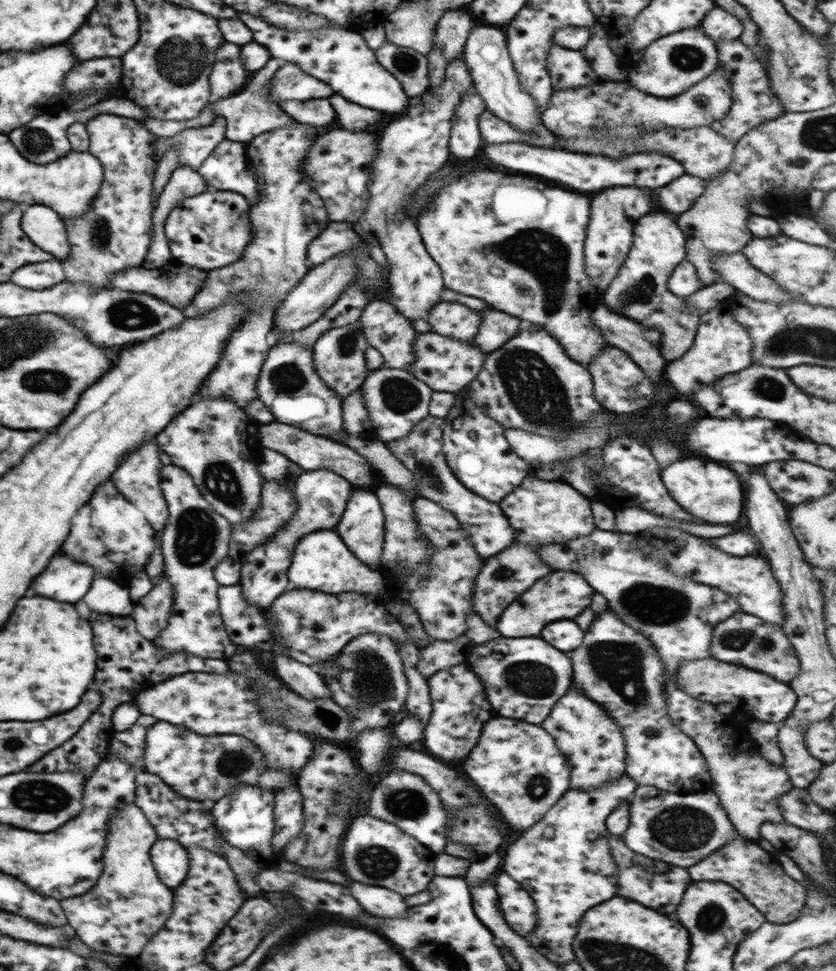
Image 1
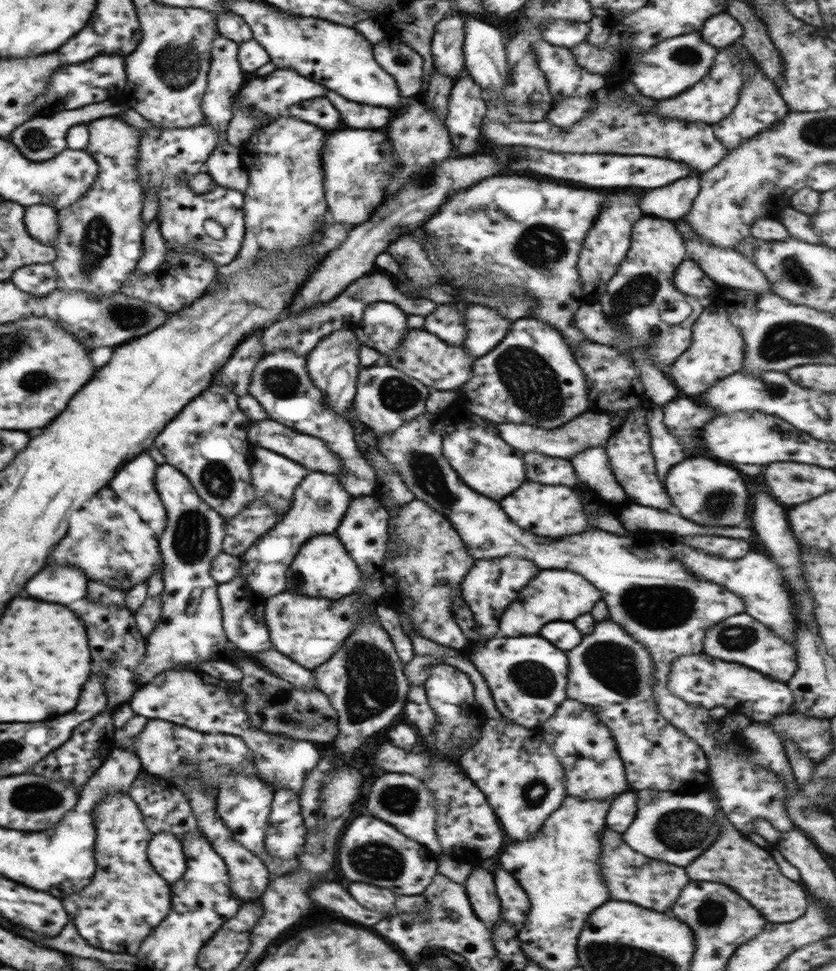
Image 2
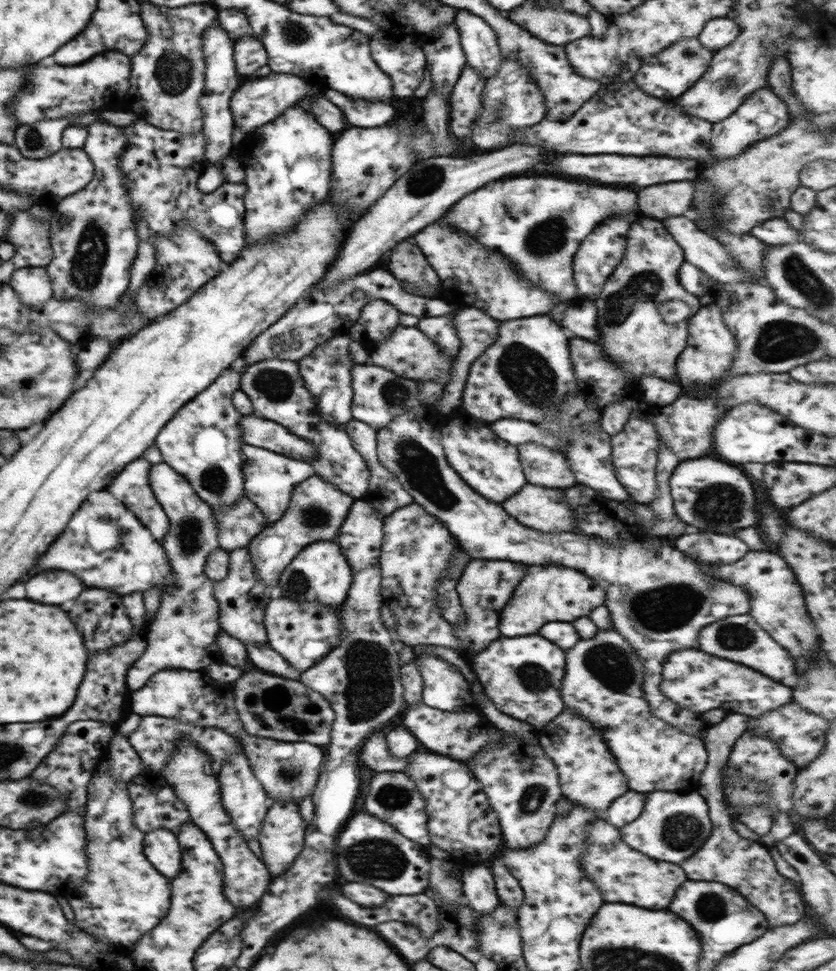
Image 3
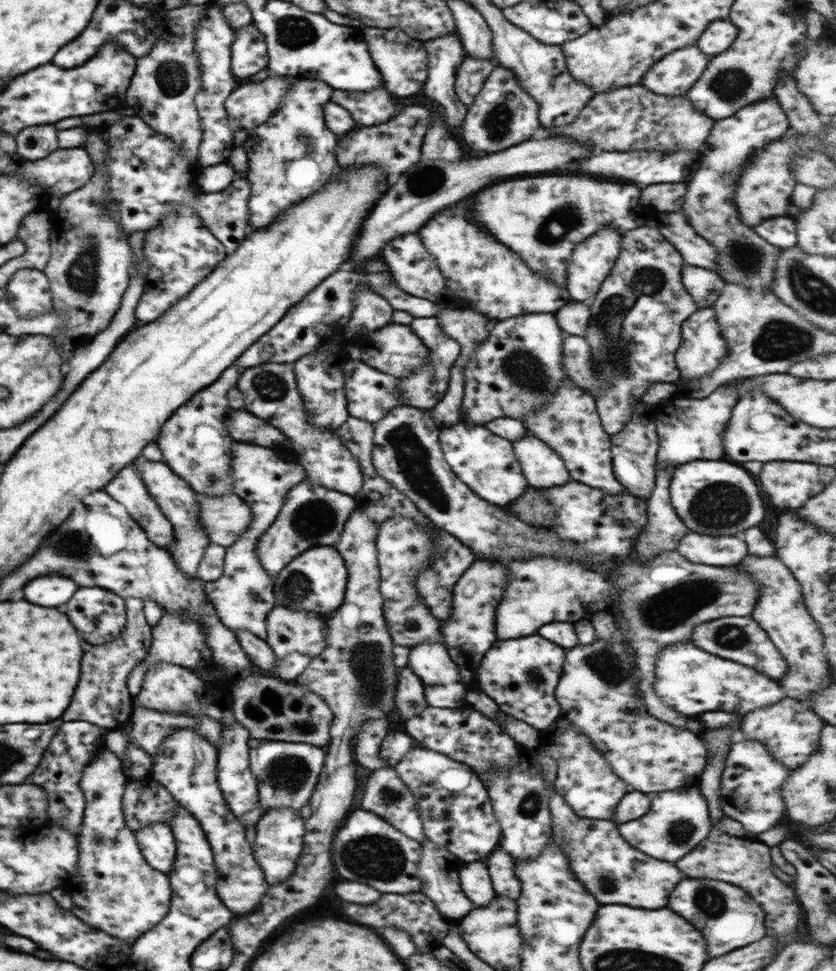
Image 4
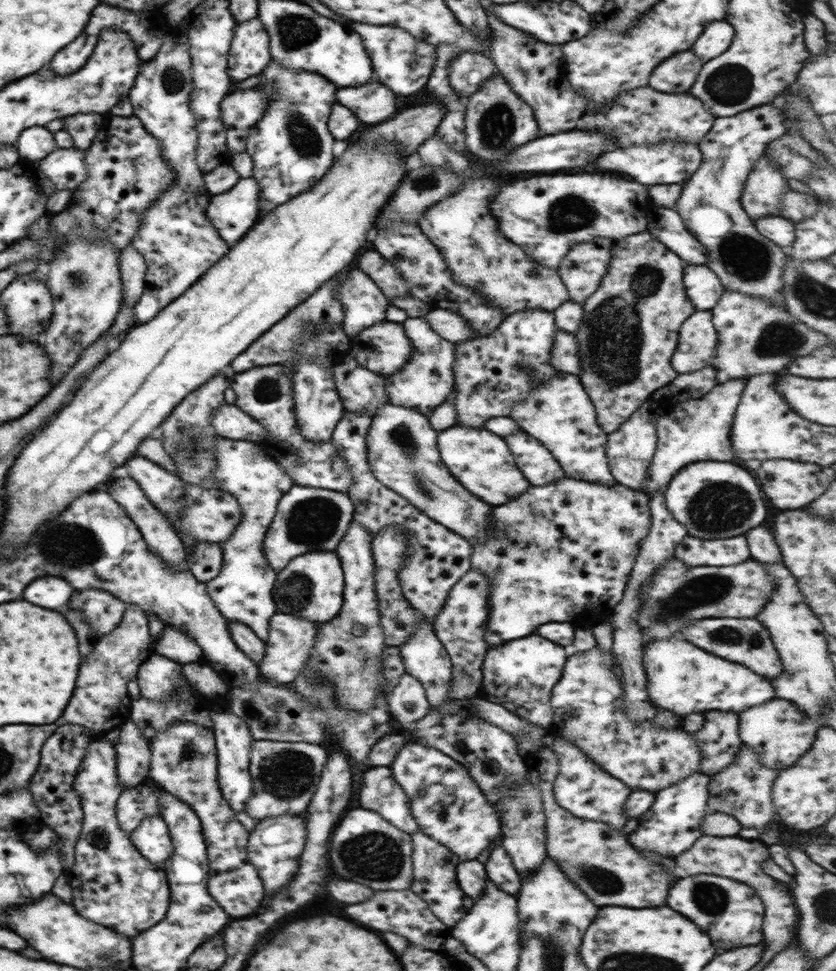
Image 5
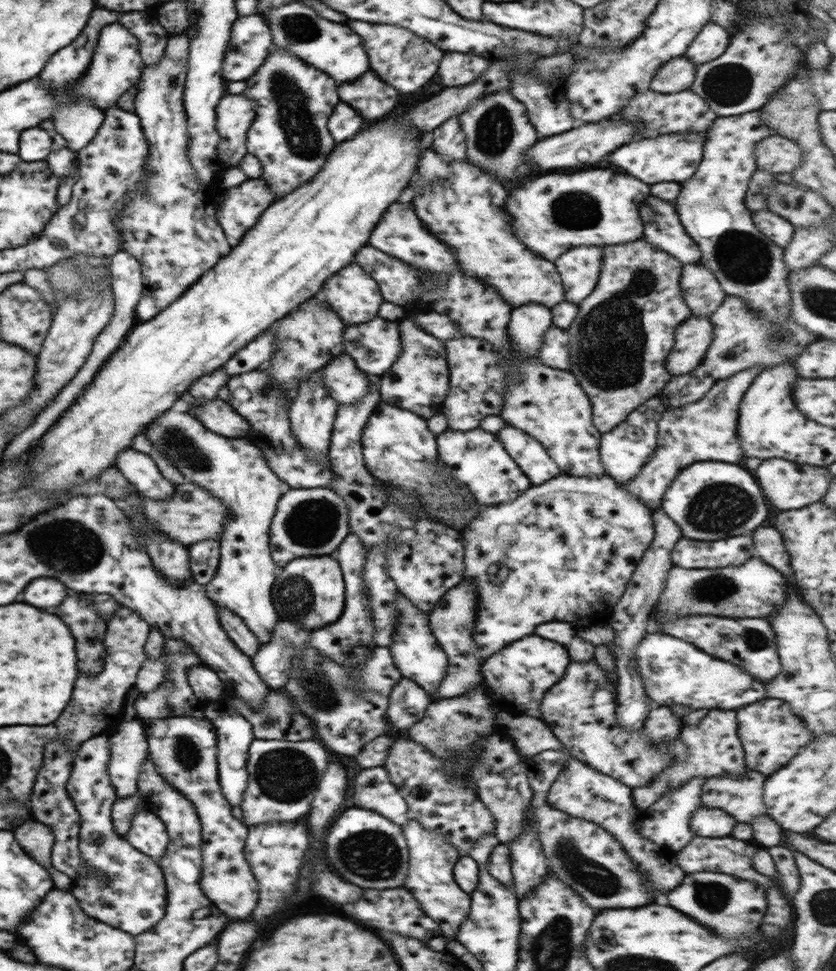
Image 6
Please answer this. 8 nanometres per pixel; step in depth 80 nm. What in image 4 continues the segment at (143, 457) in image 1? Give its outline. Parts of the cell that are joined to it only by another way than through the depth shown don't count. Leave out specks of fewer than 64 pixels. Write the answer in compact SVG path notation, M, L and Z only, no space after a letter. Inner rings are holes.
M126 466L106 488L114 500L124 504L128 514L142 527L148 539L168 551L175 544L172 523L164 516L132 466Z

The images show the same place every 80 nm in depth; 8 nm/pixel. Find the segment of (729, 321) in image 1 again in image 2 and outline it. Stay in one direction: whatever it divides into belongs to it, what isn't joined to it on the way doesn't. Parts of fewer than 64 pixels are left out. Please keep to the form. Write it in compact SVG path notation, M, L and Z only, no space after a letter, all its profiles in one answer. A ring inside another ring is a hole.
M719 304L706 306L691 329L691 345L672 364L670 378L684 394L700 394L721 378L742 370L745 344L739 330L731 324L726 310Z

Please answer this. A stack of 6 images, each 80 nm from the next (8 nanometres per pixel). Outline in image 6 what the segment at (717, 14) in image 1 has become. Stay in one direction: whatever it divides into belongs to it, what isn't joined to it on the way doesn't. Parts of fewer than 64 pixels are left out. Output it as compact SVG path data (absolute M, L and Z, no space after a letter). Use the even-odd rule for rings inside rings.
M709 22L702 27L690 43L684 56L692 60L696 66L707 64L724 54L731 35L723 26Z

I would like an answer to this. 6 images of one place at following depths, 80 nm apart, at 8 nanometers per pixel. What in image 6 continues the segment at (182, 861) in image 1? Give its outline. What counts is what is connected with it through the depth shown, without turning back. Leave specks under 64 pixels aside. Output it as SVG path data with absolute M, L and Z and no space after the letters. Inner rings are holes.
M147 808L132 817L130 830L124 837L134 848L155 860L166 852L169 841L165 824Z

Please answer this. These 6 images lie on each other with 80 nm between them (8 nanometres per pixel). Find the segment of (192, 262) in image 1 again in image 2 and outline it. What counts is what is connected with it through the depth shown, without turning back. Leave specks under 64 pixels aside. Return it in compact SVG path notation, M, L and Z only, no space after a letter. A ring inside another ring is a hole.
M198 125L192 128L159 129L151 127L140 129L137 148L138 180L144 194L156 189L157 215L159 231L168 246L181 253L200 251L218 266L234 262L238 258L245 237L244 196L238 190L209 188L208 193L194 194L191 188L181 181L183 174L198 174L202 166L217 146L217 128L210 125ZM206 220L214 220L223 226L225 237L220 240L206 233Z

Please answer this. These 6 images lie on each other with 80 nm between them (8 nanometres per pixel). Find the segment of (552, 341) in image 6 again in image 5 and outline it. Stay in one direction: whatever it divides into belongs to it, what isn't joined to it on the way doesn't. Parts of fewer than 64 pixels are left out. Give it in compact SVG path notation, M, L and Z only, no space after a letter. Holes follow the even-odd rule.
M558 329L551 350L551 365L558 371L579 376L579 342L574 334Z

